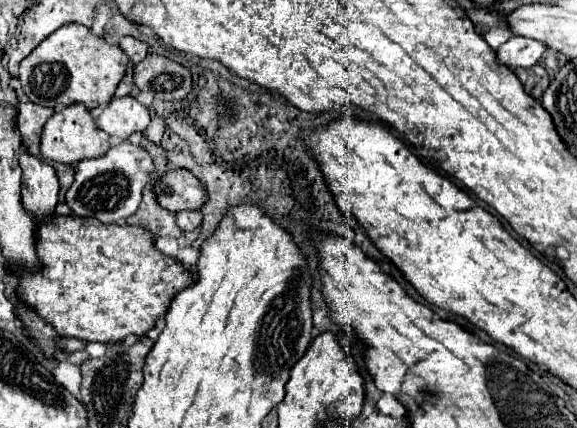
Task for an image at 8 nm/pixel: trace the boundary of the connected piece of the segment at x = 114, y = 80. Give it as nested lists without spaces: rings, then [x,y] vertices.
[[[66,24],[20,62],[18,80],[24,94],[34,104],[54,110],[62,110],[70,104],[84,104],[92,112],[112,100],[126,64],[128,58],[118,46],[110,46],[104,38],[96,38],[86,26]]]

